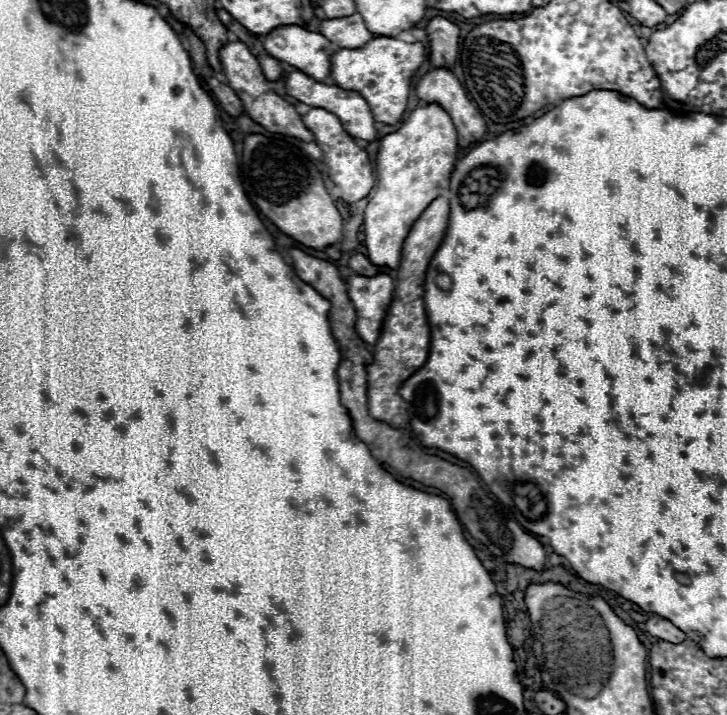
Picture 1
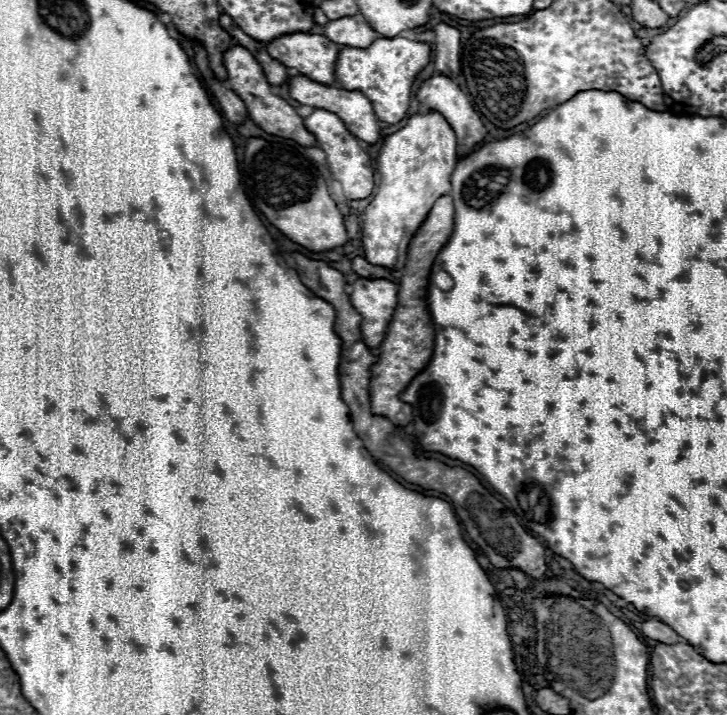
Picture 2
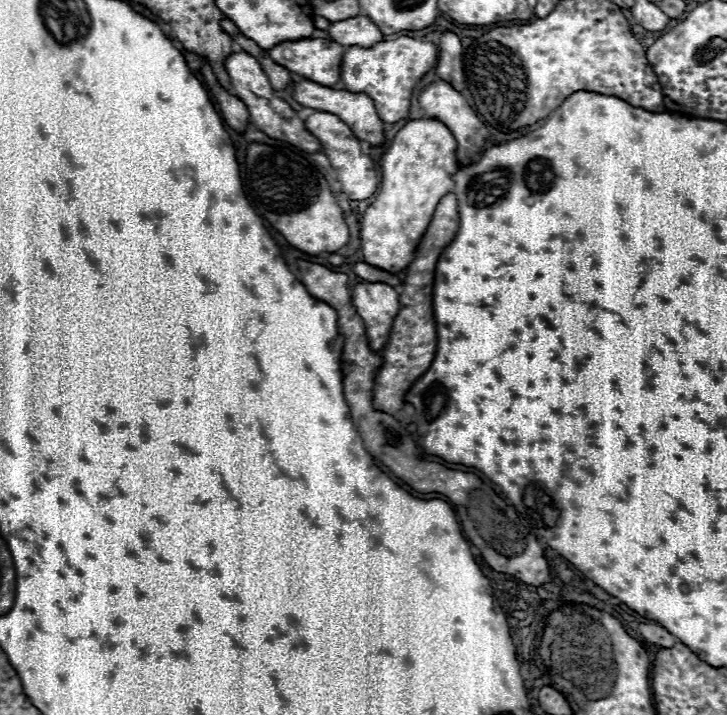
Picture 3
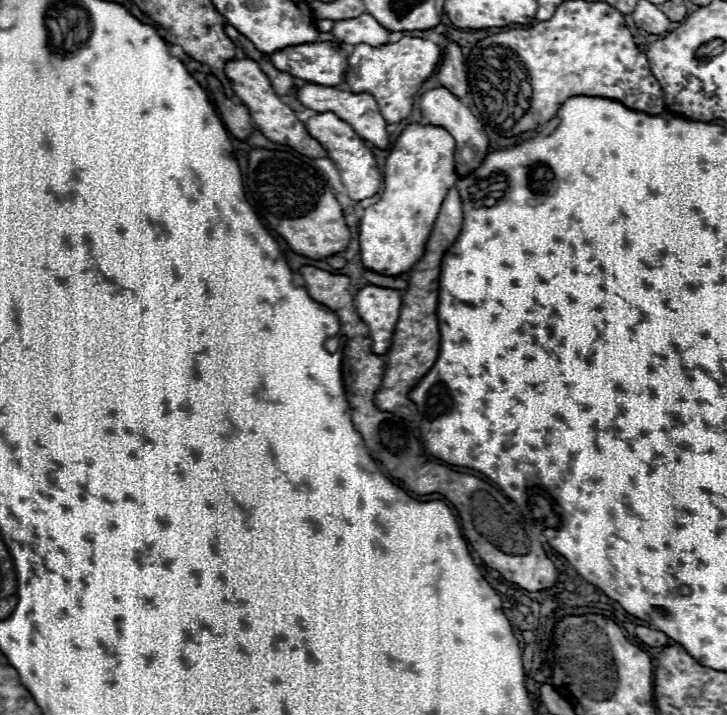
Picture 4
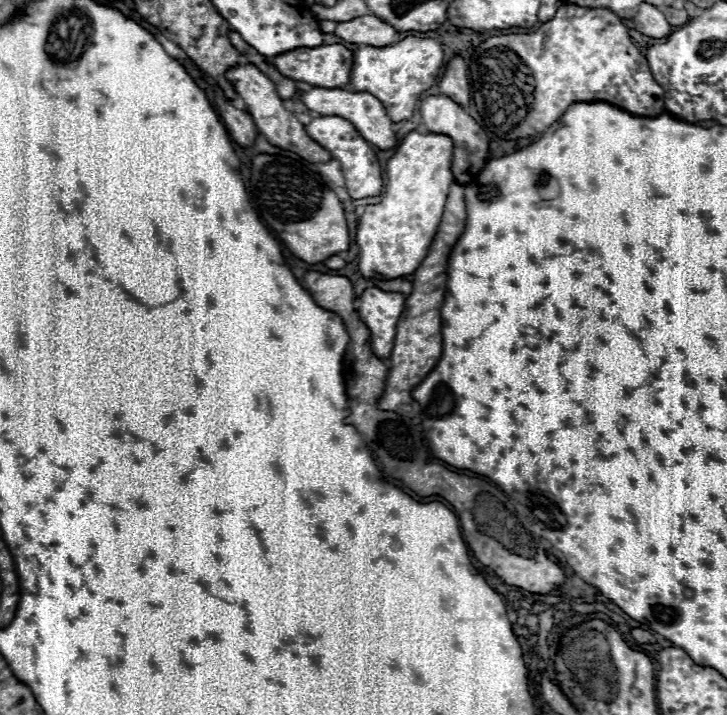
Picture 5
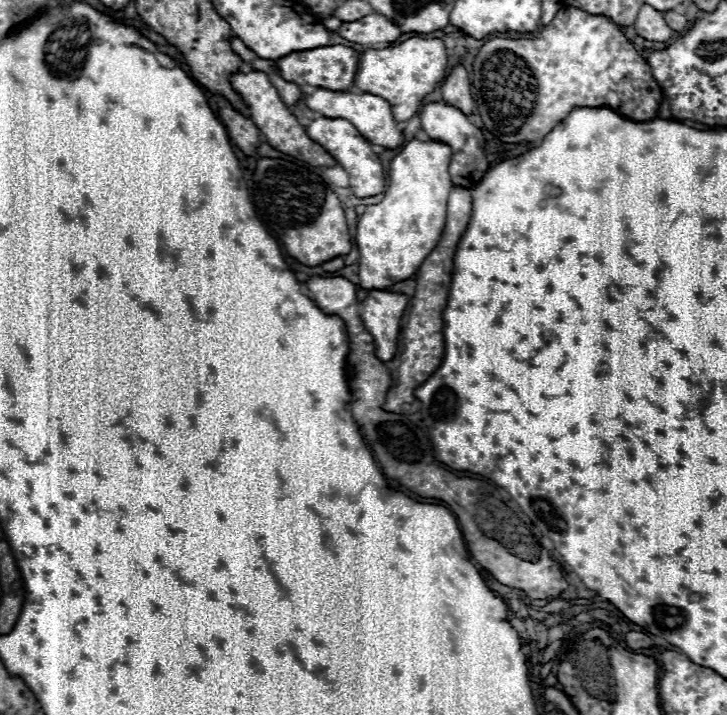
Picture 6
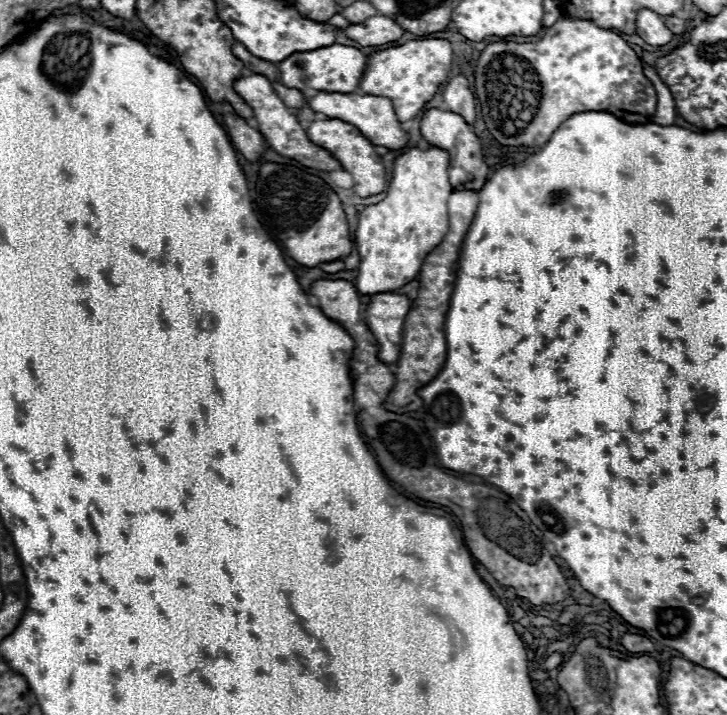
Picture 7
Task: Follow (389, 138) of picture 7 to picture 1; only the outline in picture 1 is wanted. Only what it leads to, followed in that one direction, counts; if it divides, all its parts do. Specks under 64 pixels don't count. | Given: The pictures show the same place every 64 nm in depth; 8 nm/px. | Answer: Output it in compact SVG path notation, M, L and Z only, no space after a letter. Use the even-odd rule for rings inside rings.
M296 70L296 72L286 76L286 92L288 92L288 96L292 96L292 98L296 98L296 100L300 100L300 102L304 102L304 104L308 104L312 108L324 108L324 110L330 110L332 114L336 114L340 118L344 130L350 136L362 138L362 140L368 140L368 142L372 142L376 138L376 128L374 128L372 112L368 108L368 102L358 92L316 82L316 80L312 80L310 76L306 76L300 70Z

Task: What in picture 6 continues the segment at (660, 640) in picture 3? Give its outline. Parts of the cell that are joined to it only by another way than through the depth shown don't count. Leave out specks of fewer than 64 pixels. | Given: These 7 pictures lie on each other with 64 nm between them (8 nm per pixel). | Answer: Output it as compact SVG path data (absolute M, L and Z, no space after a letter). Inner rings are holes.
M628 632L626 644L628 644L628 648L648 648L648 646L652 646L652 638L642 632Z

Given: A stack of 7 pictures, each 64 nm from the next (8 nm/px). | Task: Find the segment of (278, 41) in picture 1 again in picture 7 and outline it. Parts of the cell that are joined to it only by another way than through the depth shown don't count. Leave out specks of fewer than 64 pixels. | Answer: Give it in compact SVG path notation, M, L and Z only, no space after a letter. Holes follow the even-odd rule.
M332 44L310 52L294 52L286 60L278 62L280 78L282 82L286 82L286 86L294 86L298 90L314 88L322 92L342 92L342 94L352 94L358 88L358 80L364 68L366 68L366 56L358 48L344 44Z

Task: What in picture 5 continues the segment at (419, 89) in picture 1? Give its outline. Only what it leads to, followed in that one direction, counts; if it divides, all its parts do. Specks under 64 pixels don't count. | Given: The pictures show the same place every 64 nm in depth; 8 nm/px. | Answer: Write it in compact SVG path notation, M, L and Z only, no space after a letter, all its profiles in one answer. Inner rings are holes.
M446 94L424 98L420 104L420 114L422 114L422 122L424 122L426 130L450 134L450 138L454 142L454 162L452 162L454 180L460 184L472 182L478 176L478 172L486 166L486 160L488 160L488 136L482 130L482 126L460 104L456 104Z

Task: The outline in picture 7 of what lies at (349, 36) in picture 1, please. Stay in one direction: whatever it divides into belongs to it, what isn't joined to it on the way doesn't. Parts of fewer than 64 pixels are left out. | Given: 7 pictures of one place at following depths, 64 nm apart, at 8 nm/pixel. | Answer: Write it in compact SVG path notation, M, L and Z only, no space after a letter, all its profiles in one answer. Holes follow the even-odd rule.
M370 16L362 24L346 26L344 34L356 40L360 46L382 46L400 40L404 30L388 16Z

